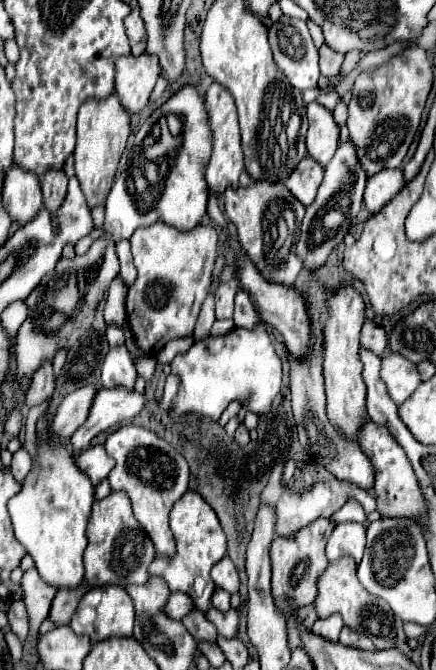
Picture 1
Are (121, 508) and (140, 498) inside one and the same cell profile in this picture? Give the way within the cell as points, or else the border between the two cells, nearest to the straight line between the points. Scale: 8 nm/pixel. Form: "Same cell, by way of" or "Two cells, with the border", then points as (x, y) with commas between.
Two cells, with the border (112, 490), (124, 491), (129, 496), (134, 516), (139, 520), (142, 530), (147, 532), (151, 540), (153, 540), (157, 557)

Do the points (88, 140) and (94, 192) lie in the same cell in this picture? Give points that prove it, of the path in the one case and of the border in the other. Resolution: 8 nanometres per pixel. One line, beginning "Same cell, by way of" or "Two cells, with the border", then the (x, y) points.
Same cell, by way of (96, 182)

